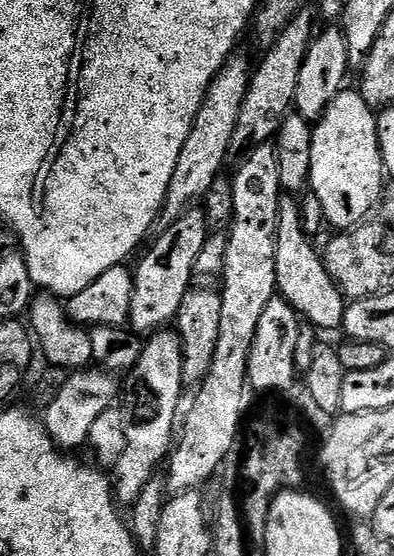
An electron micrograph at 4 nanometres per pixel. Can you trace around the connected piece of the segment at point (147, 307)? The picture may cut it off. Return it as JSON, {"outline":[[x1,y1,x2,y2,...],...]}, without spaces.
{"outline":[[189,206,182,217,178,217,178,221,167,224,164,232,156,240,151,240,152,248,144,256,139,256,140,264,134,267,132,277,134,297,130,297,130,317,127,322,137,336,147,337,167,328,175,320,182,297,193,290,194,261,198,261,198,253,202,253,202,245,206,245,210,234,208,219,203,213,199,206]]}

